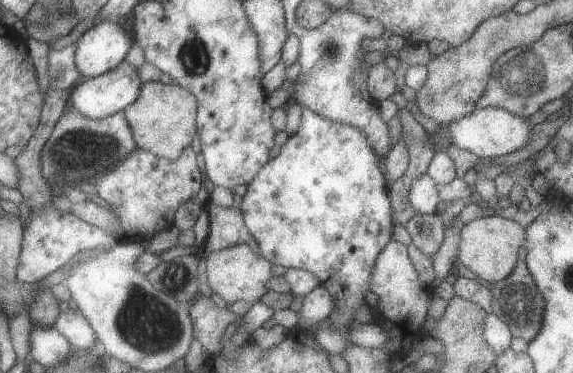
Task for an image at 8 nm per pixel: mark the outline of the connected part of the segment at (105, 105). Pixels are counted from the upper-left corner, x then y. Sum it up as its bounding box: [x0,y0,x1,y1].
[71,62,144,119]

